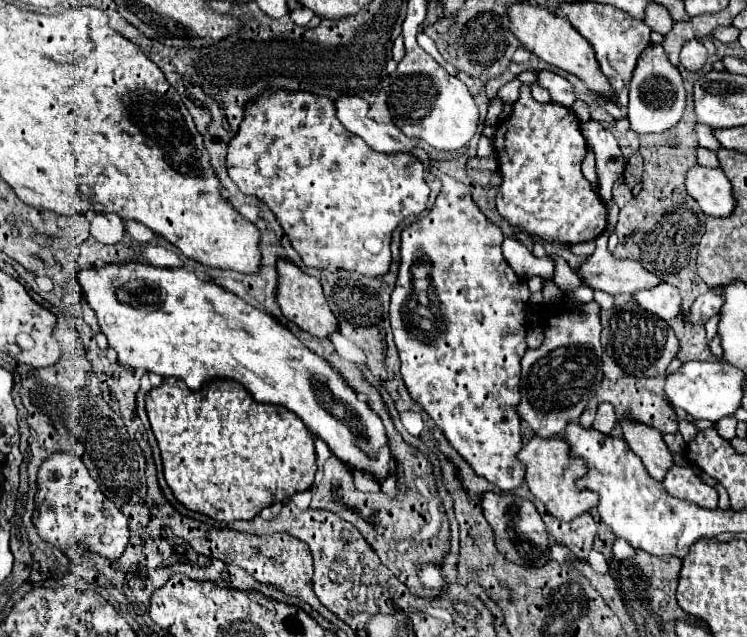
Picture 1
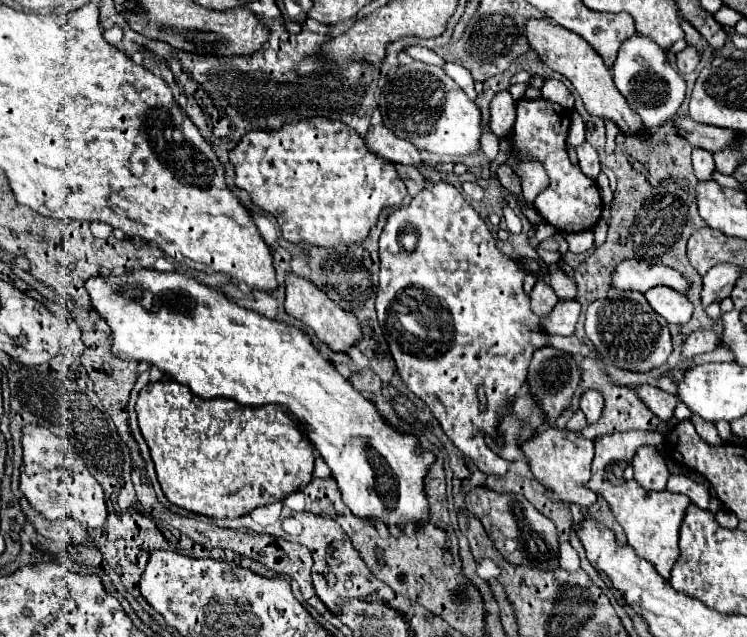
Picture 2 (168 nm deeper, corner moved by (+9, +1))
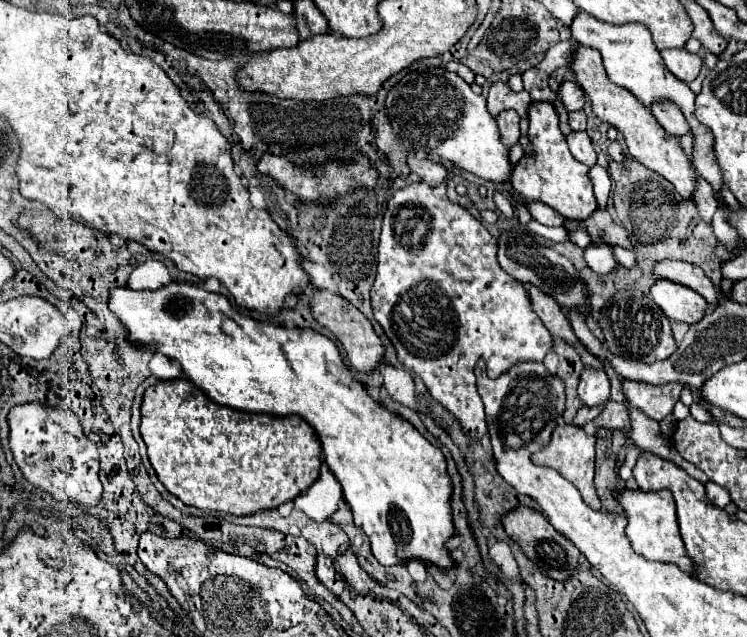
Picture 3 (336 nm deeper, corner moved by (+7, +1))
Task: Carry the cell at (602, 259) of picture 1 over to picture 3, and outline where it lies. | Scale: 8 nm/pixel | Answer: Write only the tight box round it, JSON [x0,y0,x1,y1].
[654,259,730,303]

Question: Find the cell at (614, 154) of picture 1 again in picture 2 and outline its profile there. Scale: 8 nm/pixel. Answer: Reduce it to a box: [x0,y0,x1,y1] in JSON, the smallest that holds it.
[576,145,600,179]

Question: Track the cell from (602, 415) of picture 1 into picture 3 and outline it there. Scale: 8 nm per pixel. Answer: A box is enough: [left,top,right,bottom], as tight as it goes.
[578,367,610,405]

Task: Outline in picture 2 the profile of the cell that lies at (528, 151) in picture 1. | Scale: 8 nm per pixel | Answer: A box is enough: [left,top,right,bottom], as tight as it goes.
[508,99,602,233]

